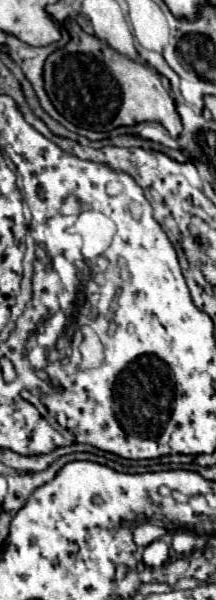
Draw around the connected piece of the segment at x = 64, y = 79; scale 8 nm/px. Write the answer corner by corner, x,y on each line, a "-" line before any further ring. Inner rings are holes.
67,20
65,28
71,40
55,50
45,60
43,68
45,92
65,120
95,132
111,132
119,126
133,126
139,122
159,122
171,138
181,134
181,118
175,110
175,102
163,88
155,70
117,54
99,38
85,34
73,20

